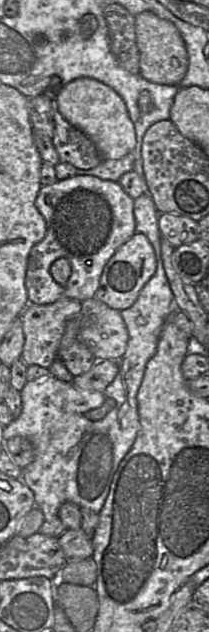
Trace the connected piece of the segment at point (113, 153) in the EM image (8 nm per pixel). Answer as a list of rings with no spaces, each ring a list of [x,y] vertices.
[[[77,78],[55,93],[54,102],[64,119],[94,142],[102,161],[118,160],[134,151],[134,125],[123,99],[111,87],[92,78]]]

